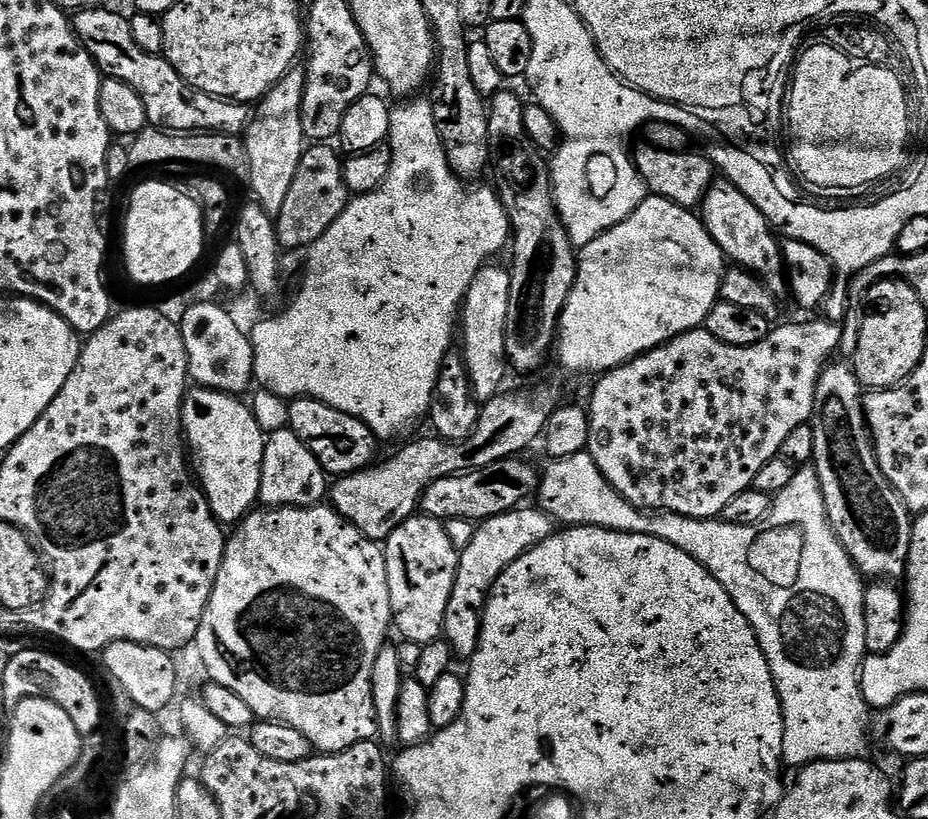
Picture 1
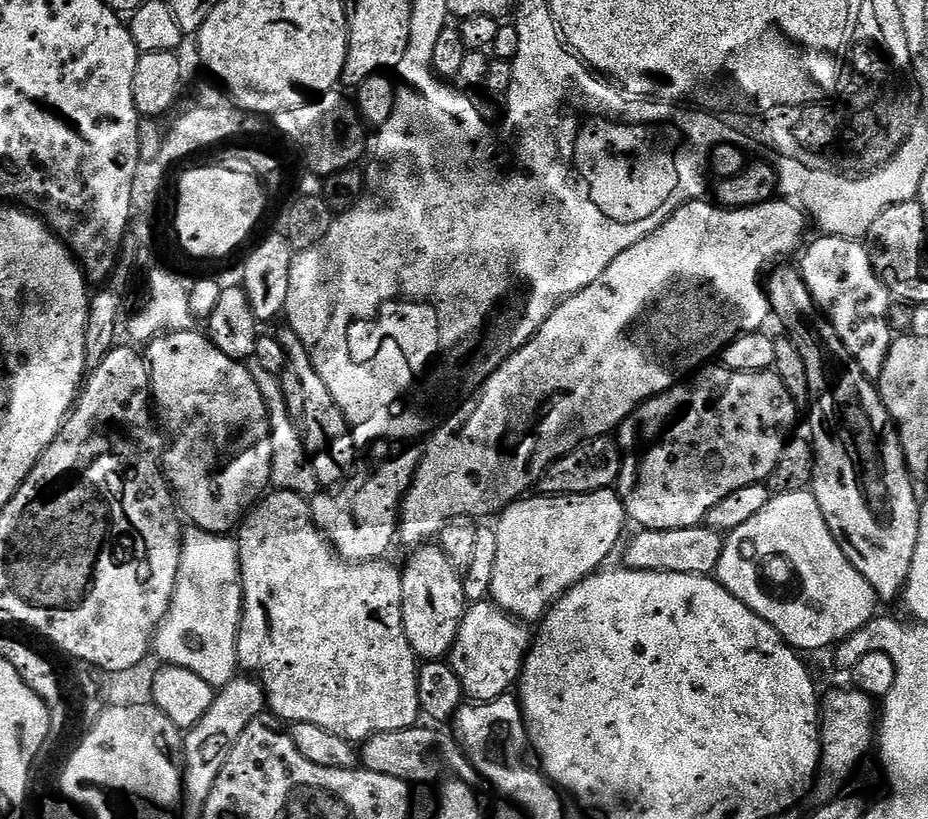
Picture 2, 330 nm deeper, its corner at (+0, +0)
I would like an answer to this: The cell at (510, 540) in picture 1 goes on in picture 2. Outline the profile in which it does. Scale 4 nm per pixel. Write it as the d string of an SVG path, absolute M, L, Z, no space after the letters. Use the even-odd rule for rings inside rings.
M605 490L577 496L532 494L504 509L495 524L494 578L490 578L490 599L521 622L539 622L561 596L566 595L579 580L597 571L609 554L617 549L616 543L624 532L626 517L619 495Z

